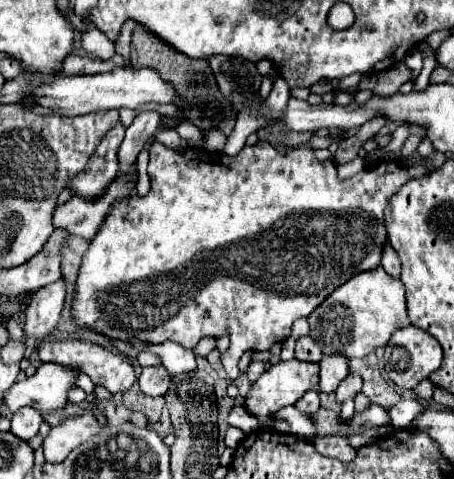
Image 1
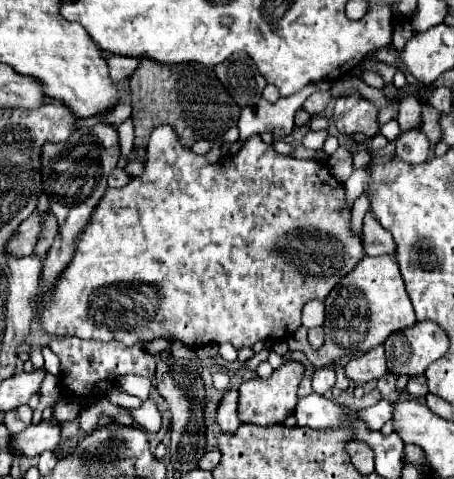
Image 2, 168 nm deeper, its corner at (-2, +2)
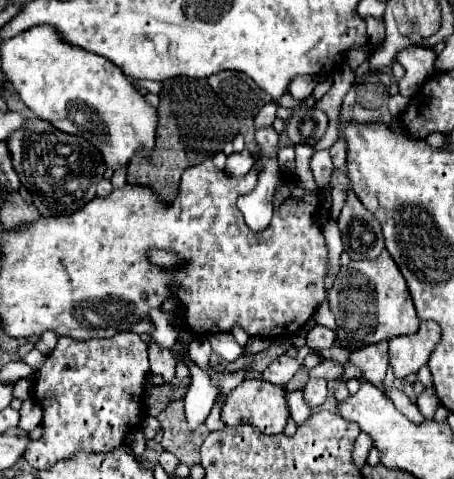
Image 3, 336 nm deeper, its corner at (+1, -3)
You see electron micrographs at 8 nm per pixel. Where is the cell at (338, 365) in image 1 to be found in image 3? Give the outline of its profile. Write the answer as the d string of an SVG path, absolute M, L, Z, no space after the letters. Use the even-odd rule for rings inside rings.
M311 378L305 384L305 388L303 388L303 396L305 396L307 406L311 406L311 408L321 406L325 402L325 398L327 398L327 392L329 392L329 388L327 388L327 382L325 380Z

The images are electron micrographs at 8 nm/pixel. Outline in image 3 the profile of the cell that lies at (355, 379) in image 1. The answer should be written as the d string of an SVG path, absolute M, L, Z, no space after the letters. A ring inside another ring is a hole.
M377 342L377 344L369 344L369 346L361 346L355 348L349 356L353 360L353 364L357 364L363 372L365 378L375 384L381 386L387 366L389 366L389 358L387 358L387 342Z

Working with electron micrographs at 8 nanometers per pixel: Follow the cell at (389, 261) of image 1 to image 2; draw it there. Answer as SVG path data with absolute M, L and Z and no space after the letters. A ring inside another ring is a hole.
M370 211L364 217L362 241L364 241L366 255L378 257L378 255L394 255L396 253L396 243L392 239L392 235L384 227L380 227L380 223L374 219L374 215Z

